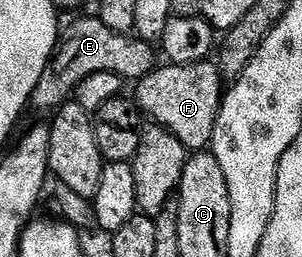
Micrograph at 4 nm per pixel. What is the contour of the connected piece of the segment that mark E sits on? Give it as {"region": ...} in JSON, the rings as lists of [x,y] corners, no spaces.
{"region":[[[97,17],[78,19],[75,23],[65,24],[58,36],[58,46],[53,57],[48,61],[44,73],[34,90],[33,106],[40,110],[53,112],[73,96],[74,90],[84,81],[84,77],[92,77],[92,73],[116,73],[123,80],[137,81],[156,69],[154,63],[155,48],[145,39],[139,39],[125,31],[113,31]]]}

